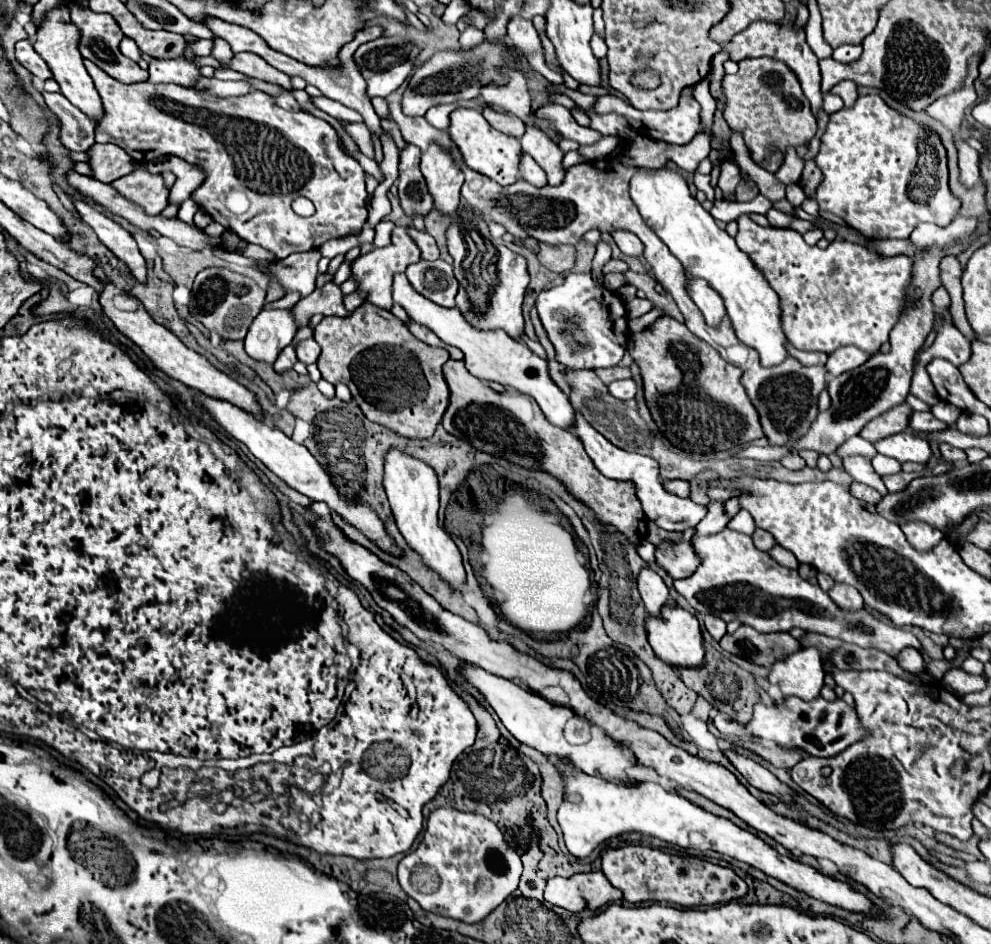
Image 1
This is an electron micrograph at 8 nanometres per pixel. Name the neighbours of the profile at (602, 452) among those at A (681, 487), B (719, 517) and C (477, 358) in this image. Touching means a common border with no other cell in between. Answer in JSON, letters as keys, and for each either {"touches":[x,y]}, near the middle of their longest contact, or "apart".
{"A":{"touches":[672,493]},"B":{"touches":[701,518]},"C":{"touches":[575,421]}}

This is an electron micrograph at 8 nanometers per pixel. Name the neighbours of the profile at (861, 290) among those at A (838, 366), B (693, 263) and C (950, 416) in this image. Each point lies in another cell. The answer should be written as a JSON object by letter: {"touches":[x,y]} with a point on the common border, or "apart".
{"A":{"touches":[851,345]},"B":{"touches":[769,285]},"C":"apart"}

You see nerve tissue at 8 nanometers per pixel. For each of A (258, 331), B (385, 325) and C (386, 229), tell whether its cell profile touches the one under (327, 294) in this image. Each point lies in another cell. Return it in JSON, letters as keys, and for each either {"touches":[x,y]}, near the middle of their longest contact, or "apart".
{"A":{"touches":[294,319]},"B":{"touches":[337,316]},"C":"apart"}

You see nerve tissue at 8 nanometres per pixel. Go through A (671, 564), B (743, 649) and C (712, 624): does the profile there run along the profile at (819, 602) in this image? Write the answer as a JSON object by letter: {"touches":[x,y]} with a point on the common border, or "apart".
{"A":{"touches":[698,563]},"B":{"touches":[764,632]},"C":{"touches":[717,616]}}

